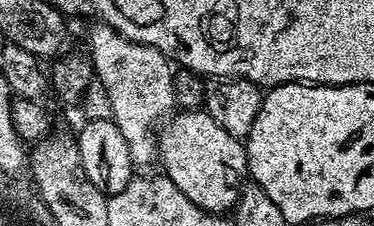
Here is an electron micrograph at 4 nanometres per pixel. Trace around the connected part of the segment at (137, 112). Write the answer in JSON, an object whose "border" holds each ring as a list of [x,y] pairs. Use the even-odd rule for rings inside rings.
{"border":[[[96,24],[93,27],[88,34],[86,50],[92,59],[95,81],[108,97],[112,121],[122,136],[126,136],[133,167],[148,166],[158,158],[158,142],[154,131],[161,120],[173,113],[176,106],[172,83],[173,63],[154,47],[130,40],[106,24]]]}

